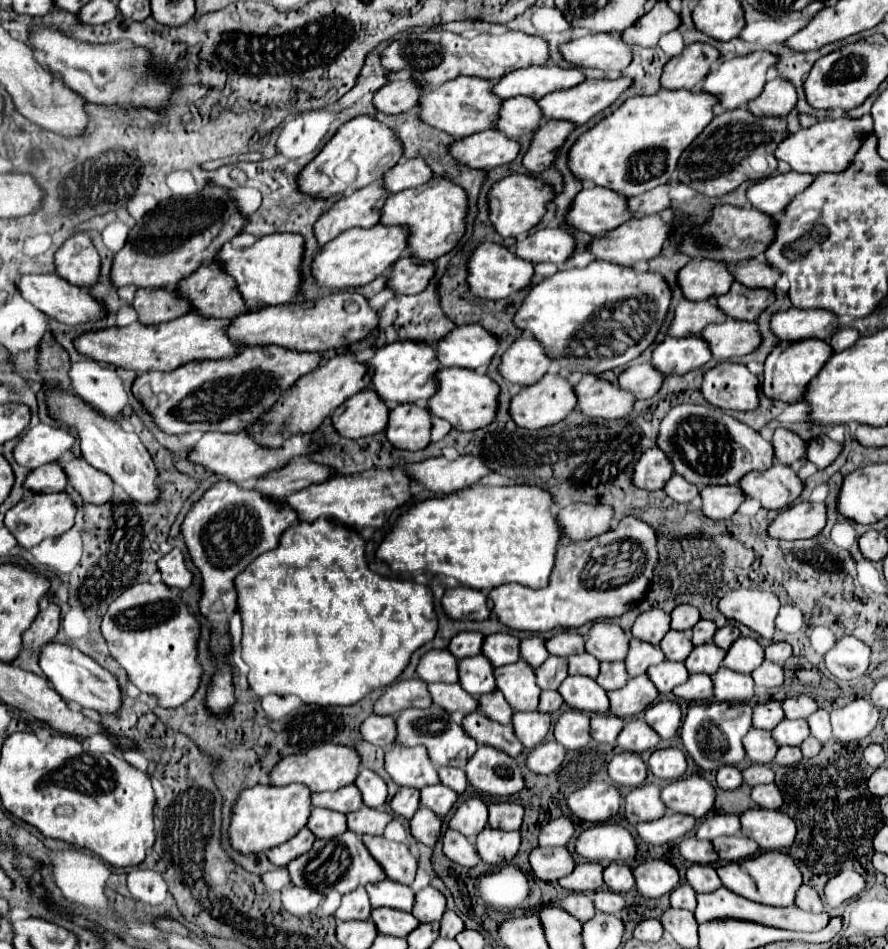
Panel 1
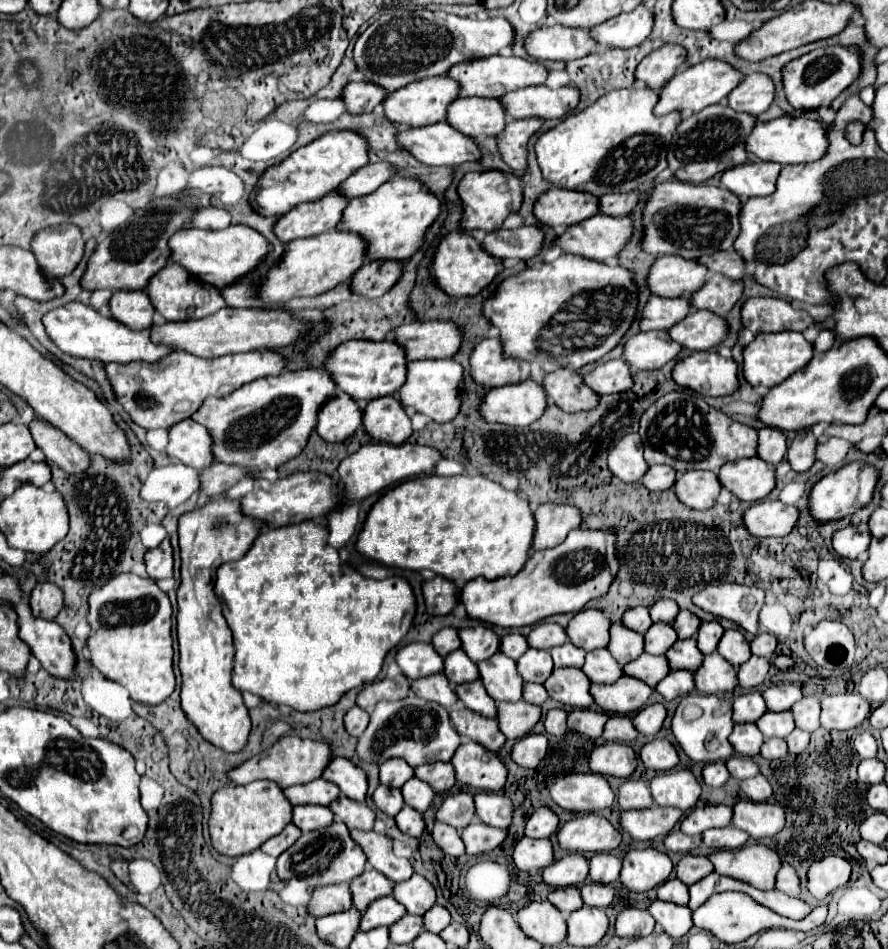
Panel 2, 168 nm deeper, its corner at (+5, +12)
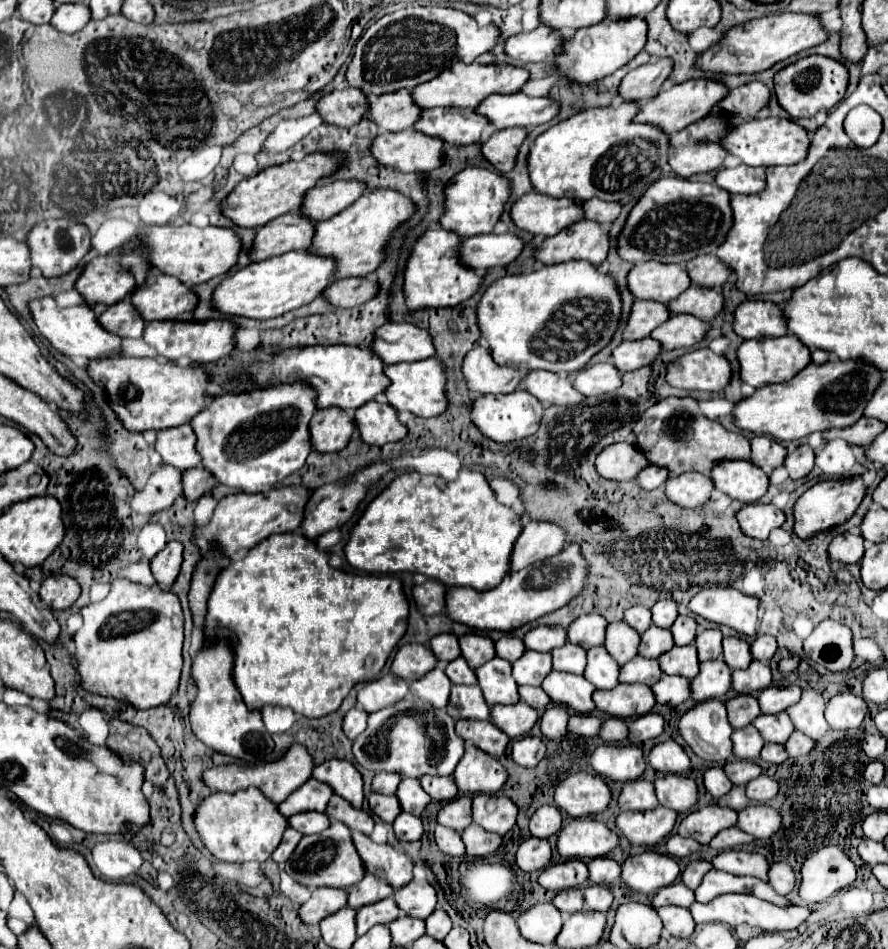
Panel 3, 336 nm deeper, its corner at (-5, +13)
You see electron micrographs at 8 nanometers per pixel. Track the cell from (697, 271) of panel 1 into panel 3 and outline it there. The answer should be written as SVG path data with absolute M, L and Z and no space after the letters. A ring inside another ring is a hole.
M648 261L634 265L628 273L628 289L636 299L666 303L690 287L688 273L682 265L664 265Z

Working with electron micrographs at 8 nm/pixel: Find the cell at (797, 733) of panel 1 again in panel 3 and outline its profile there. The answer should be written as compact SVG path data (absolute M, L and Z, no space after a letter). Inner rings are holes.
M774 713L774 715L758 715L752 725L758 729L764 741L768 743L786 743L790 733L794 731L794 725L786 713Z

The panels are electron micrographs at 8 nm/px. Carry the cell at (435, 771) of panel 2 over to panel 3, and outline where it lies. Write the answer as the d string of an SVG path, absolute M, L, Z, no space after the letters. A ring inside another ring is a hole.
M424 775L420 779L422 789L434 799L434 801L450 801L458 795L458 789L452 781L452 777L432 777L432 775Z

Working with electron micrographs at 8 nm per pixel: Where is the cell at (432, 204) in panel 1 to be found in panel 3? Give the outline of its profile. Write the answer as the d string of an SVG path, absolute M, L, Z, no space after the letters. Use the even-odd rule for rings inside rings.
M378 189L376 193L364 193L358 201L346 207L342 213L334 215L328 221L318 221L314 227L314 237L308 247L310 253L318 257L328 257L336 261L334 279L346 277L364 277L378 269L384 261L384 247L392 235L392 231L410 219L412 215L412 201L408 197L392 191L392 189Z

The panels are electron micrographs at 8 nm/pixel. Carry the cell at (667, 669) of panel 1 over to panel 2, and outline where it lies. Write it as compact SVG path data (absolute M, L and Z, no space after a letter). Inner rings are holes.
M642 654L640 658L632 660L626 664L624 674L630 674L642 682L646 682L650 688L656 688L656 684L670 672L666 656L652 656L652 654Z

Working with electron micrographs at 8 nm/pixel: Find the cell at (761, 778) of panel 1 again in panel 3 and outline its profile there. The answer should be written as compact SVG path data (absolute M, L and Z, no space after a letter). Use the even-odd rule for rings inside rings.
M732 759L724 765L724 773L732 781L732 785L746 785L752 779L756 779L762 773L762 769L754 761Z

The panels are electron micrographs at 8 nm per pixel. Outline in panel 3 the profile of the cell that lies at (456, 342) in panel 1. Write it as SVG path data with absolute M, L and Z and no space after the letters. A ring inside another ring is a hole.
M392 321L374 331L374 341L370 349L384 361L384 365L422 361L436 355L436 349L426 329L410 323Z

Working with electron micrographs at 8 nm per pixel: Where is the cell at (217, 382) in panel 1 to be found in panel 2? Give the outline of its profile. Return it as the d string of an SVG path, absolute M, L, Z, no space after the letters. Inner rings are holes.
M176 350L156 364L150 362L128 362L128 364L106 364L108 378L114 386L118 402L130 414L130 418L146 428L168 428L184 418L190 418L208 396L224 398L240 386L264 378L276 376L286 368L286 358L274 350L252 350L242 354L228 354L212 360L196 358Z

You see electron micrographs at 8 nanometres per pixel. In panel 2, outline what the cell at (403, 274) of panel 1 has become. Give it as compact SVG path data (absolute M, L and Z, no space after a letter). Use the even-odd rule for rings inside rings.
M368 262L352 276L352 290L366 298L386 294L402 276L404 262Z

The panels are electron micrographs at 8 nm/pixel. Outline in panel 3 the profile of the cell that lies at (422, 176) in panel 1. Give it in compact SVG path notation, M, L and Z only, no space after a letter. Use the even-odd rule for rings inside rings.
M334 181L310 189L300 205L300 213L312 221L324 221L352 205L366 191L362 181Z

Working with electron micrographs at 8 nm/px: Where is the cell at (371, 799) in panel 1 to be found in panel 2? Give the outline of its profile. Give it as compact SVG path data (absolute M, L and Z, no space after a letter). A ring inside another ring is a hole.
M334 758L328 768L324 770L322 778L334 782L344 796L356 800L356 802L364 802L366 800L366 792L368 792L368 774L366 770L362 770L360 766L356 766L352 760L348 758Z

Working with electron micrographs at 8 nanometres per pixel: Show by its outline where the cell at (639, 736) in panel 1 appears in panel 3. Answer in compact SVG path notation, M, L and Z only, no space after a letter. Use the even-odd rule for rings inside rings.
M608 717L602 721L602 729L600 729L600 739L604 743L622 743L628 735L628 725L624 719L618 717Z

